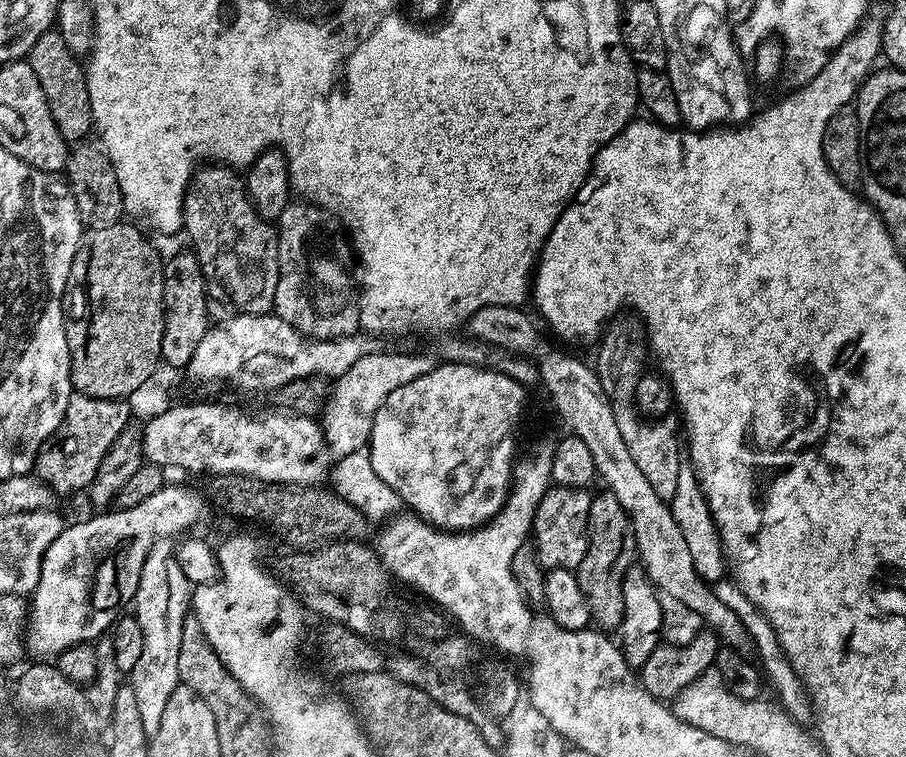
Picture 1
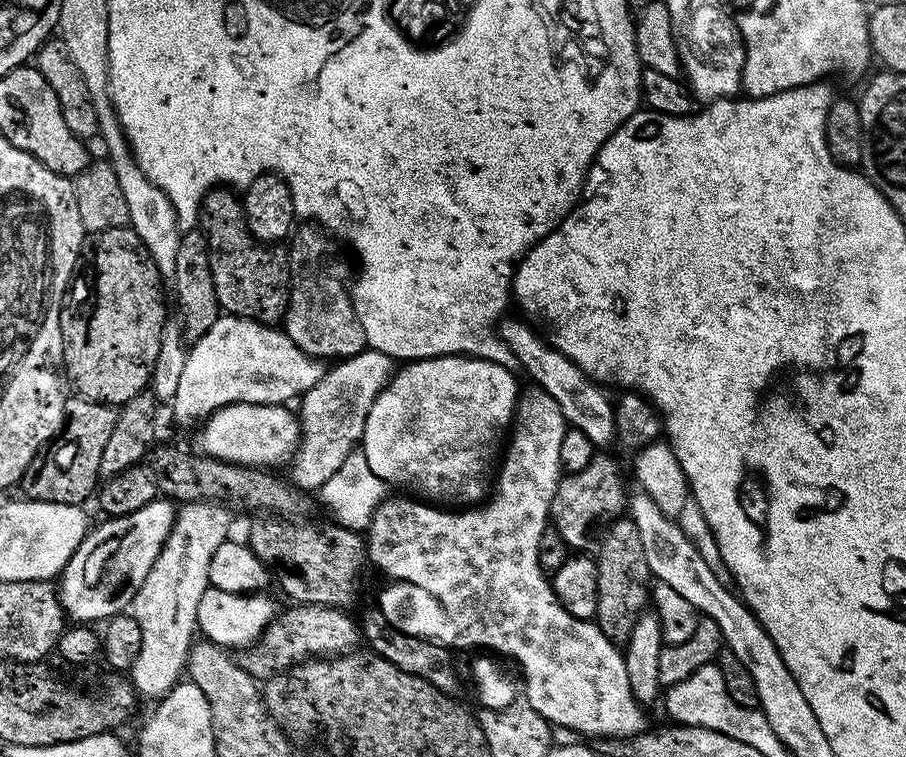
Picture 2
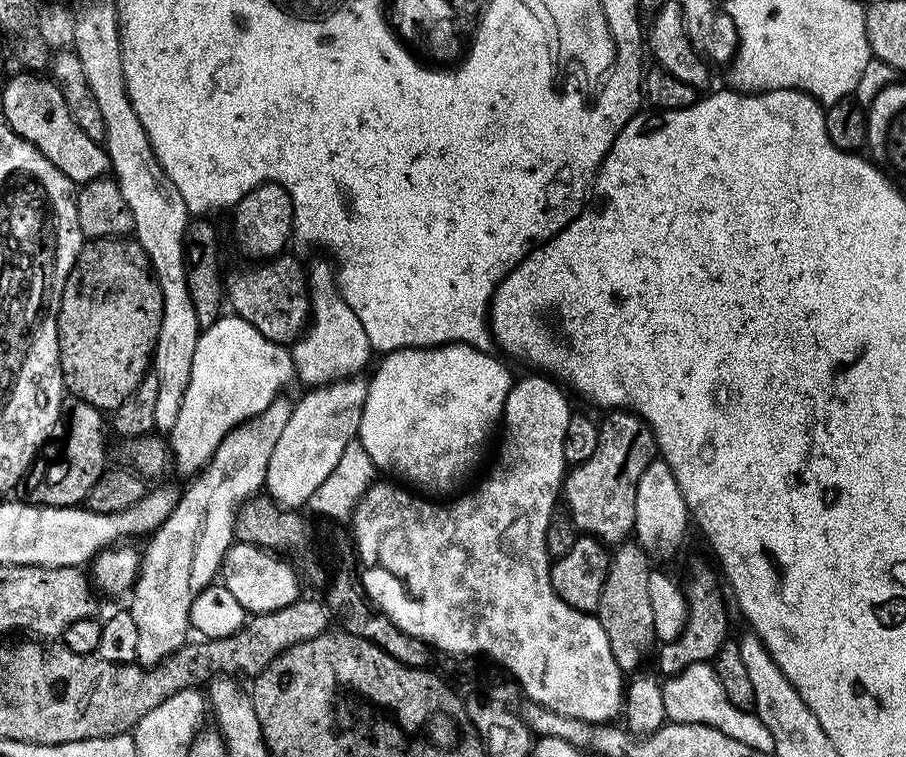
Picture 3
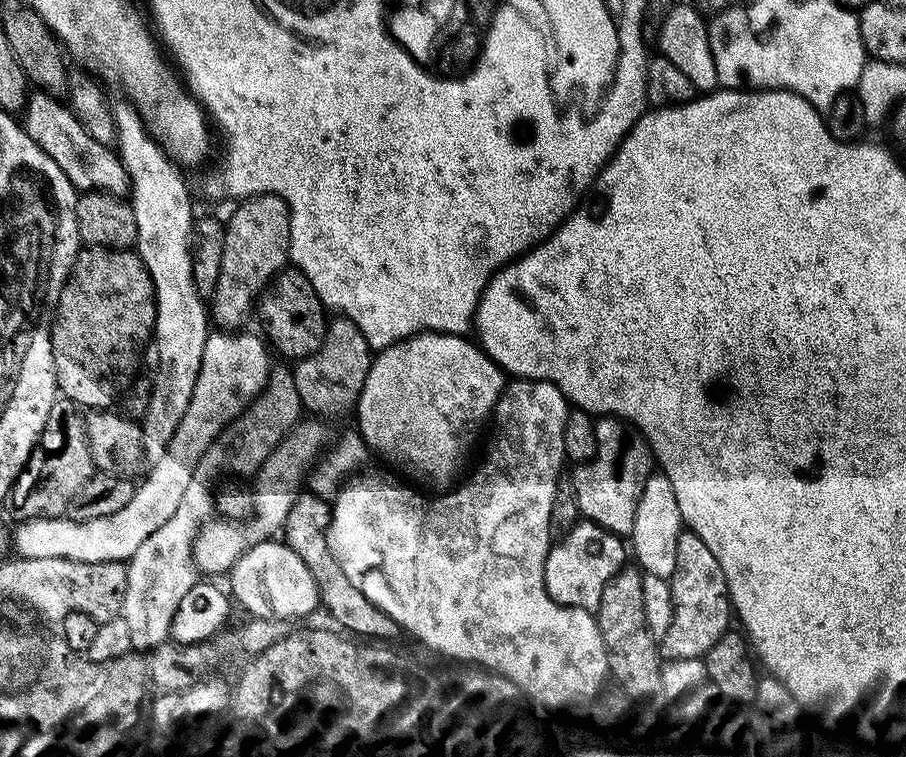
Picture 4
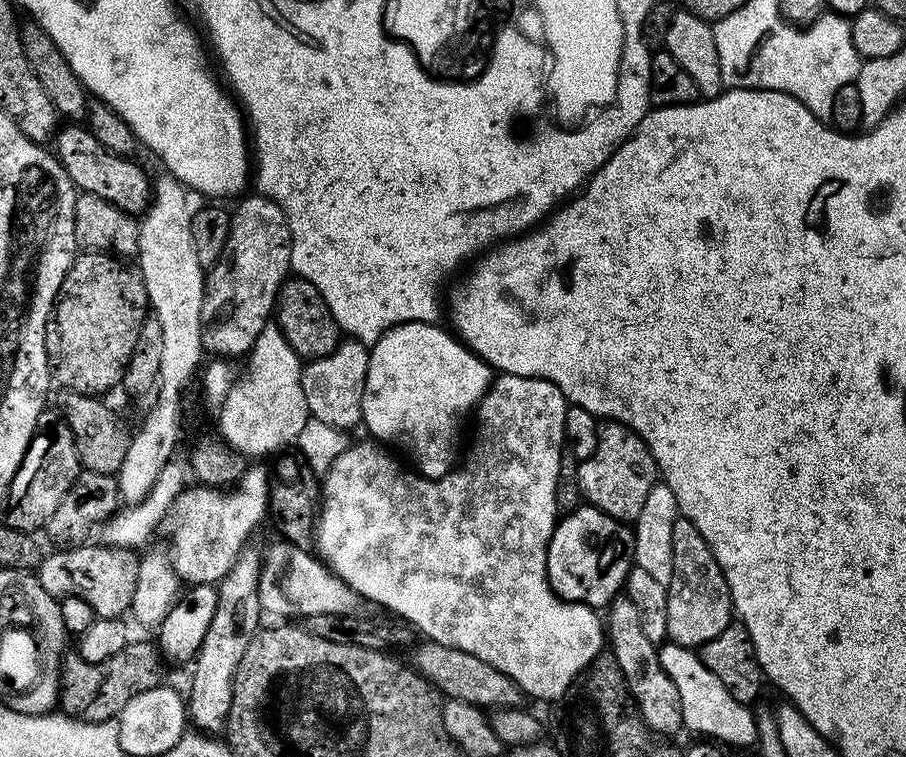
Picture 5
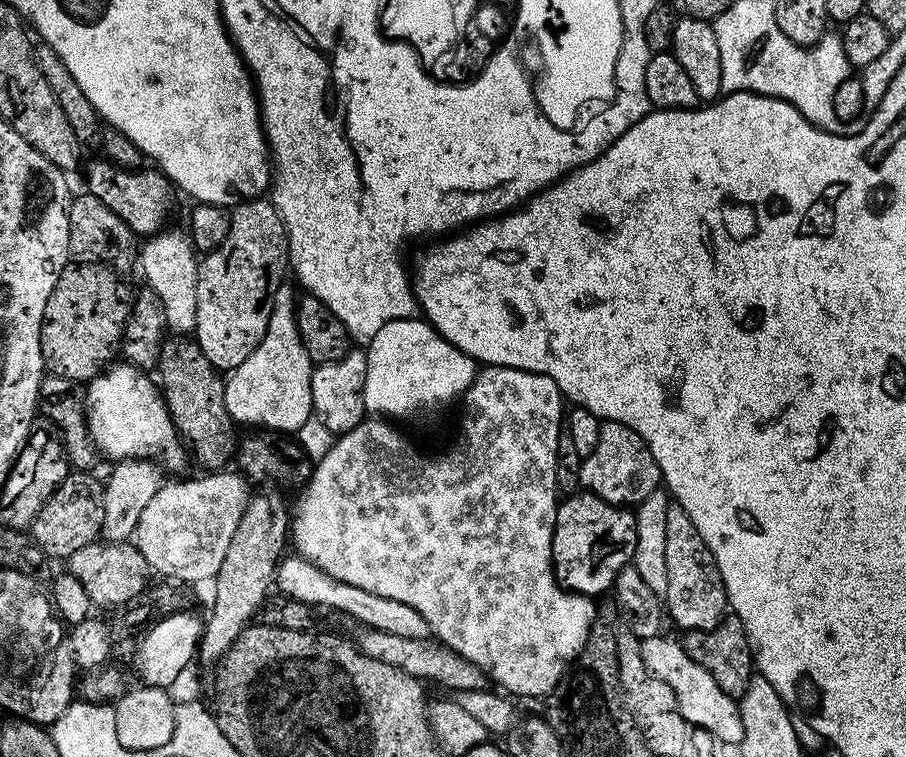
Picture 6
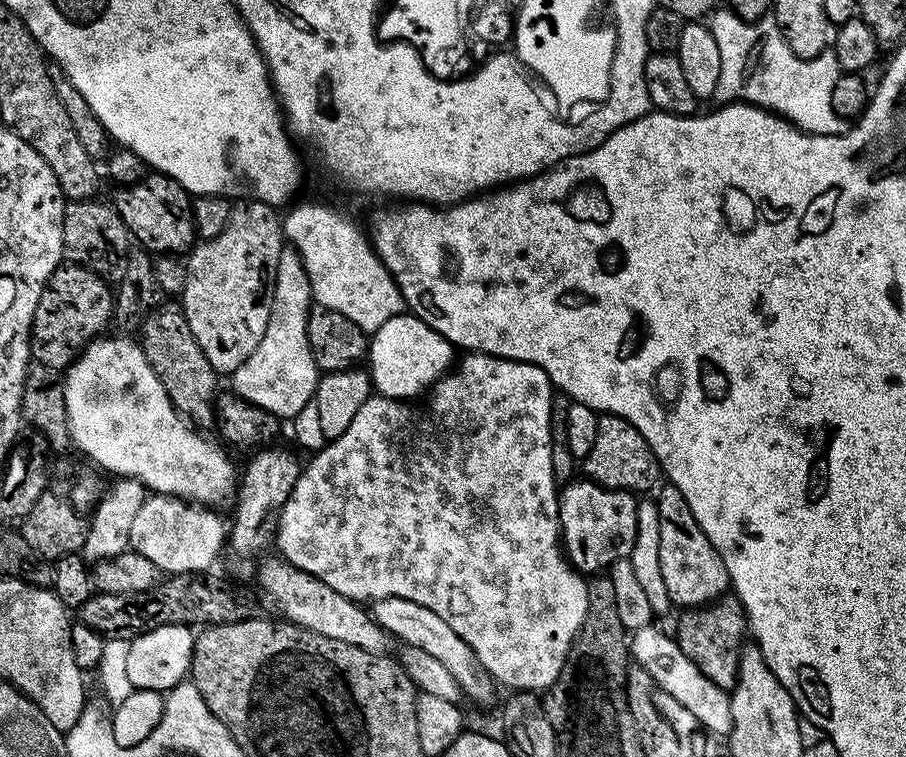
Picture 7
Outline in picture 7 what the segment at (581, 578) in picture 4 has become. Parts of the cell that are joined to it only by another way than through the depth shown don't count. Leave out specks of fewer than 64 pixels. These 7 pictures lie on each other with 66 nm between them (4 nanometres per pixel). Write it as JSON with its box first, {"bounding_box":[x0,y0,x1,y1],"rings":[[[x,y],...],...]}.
{"bounding_box":[559,478,637,574],"rings":[[[581,478],[573,484],[568,484],[559,489],[560,501],[560,534],[562,548],[566,559],[581,574],[603,573],[611,569],[614,562],[628,558],[632,547],[635,546],[636,536],[636,505],[637,497],[631,492],[622,492],[610,488],[602,488],[599,484]]]}

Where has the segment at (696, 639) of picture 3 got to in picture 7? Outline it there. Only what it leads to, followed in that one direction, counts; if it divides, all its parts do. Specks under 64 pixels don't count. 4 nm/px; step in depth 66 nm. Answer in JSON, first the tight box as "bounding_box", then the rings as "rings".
{"bounding_box":[654,483,729,610],"rings":[[[665,483],[663,487],[659,489],[660,497],[656,496],[654,501],[660,515],[661,542],[658,553],[671,603],[676,606],[681,604],[679,607],[684,610],[711,605],[717,598],[723,597],[729,587],[726,566],[718,550],[714,550],[710,538],[706,538],[702,526],[698,526],[694,514],[690,514],[686,498],[682,498],[682,494],[672,484]]]}

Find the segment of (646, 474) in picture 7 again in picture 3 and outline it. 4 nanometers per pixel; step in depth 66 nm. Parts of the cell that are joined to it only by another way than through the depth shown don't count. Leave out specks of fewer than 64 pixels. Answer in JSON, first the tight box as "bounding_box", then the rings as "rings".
{"bounding_box":[562,410,658,546],"rings":[[[612,410],[603,421],[599,421],[598,450],[586,458],[586,462],[575,465],[565,475],[562,485],[562,496],[566,502],[566,509],[576,528],[581,533],[596,537],[608,546],[615,546],[627,541],[633,535],[635,526],[635,495],[638,491],[638,481],[643,472],[657,459],[658,449],[652,428],[641,416],[631,410]]]}

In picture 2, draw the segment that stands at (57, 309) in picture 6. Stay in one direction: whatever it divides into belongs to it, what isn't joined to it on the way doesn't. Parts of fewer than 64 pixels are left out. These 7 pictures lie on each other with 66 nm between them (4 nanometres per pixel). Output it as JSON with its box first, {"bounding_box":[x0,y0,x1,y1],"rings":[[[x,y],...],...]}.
{"bounding_box":[60,226,169,406],"rings":[[[130,226],[90,232],[85,235],[84,244],[80,247],[80,259],[76,262],[76,270],[72,274],[68,291],[64,293],[64,303],[60,305],[60,329],[62,330],[62,350],[64,351],[64,374],[69,385],[74,387],[75,395],[83,396],[85,400],[93,400],[99,404],[109,406],[123,406],[135,401],[143,388],[149,387],[154,370],[154,362],[158,362],[158,350],[162,346],[162,330],[169,319],[168,312],[164,309],[164,284],[154,258],[150,258],[150,250],[138,238],[138,234]]]}

